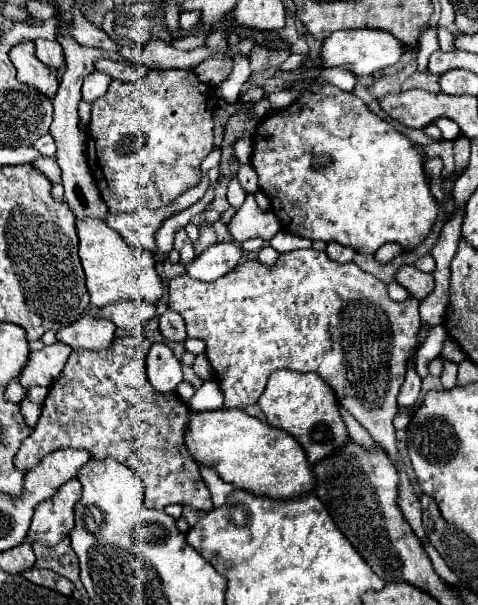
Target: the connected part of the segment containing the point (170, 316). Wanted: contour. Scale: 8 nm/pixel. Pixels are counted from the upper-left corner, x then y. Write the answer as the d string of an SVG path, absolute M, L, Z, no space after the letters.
M165 311L161 317L159 317L159 331L165 339L171 339L171 341L185 341L187 339L187 333L185 333L185 321L179 313L175 311Z

